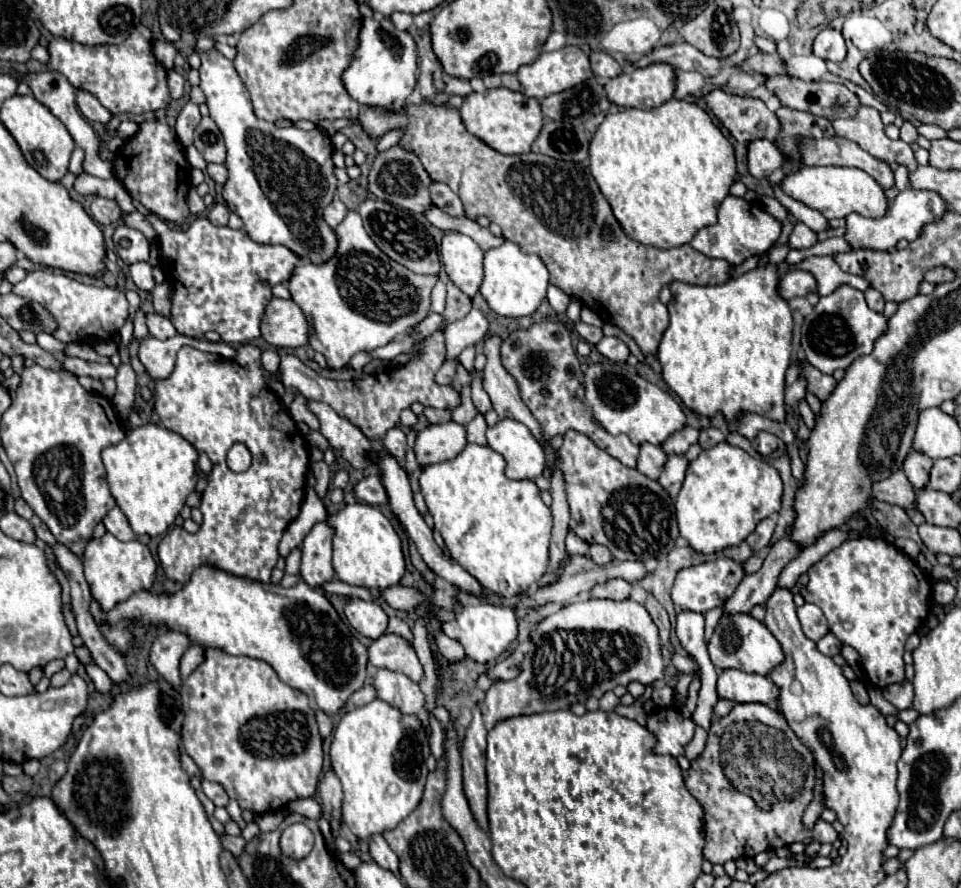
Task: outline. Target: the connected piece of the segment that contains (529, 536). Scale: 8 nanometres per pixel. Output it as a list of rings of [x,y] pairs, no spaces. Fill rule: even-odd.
[[[467,443],[455,459],[427,465],[419,475],[419,485],[427,509],[435,519],[435,529],[441,533],[451,557],[487,591],[511,597],[519,591],[527,591],[547,571],[553,527],[551,511],[541,501],[541,493],[533,481],[511,481],[505,477],[505,461],[497,451],[487,445]]]

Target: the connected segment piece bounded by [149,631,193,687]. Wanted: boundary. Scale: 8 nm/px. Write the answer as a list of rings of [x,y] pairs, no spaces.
[[[165,631],[161,633],[153,647],[151,647],[151,663],[153,667],[161,673],[163,679],[167,679],[167,683],[171,683],[171,687],[179,687],[181,679],[179,679],[179,659],[181,655],[191,647],[191,639],[187,639],[187,635],[179,635],[179,631]]]

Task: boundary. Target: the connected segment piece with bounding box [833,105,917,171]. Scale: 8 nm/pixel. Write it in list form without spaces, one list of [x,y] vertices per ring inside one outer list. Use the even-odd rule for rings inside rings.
[[[859,107],[857,115],[851,119],[837,119],[833,121],[833,127],[839,137],[845,137],[849,141],[855,141],[861,149],[871,153],[877,159],[883,159],[887,163],[903,163],[907,169],[915,169],[917,161],[913,157],[913,149],[897,139],[889,139],[883,131],[883,123],[879,117],[879,111],[873,107]]]

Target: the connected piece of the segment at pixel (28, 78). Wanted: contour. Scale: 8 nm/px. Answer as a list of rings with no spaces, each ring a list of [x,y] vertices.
[[[57,71],[23,73],[23,75],[11,73],[11,77],[15,77],[15,79],[21,81],[21,83],[27,83],[29,89],[31,89],[31,93],[33,93],[33,97],[35,97],[39,103],[43,103],[43,105],[69,129],[69,133],[71,133],[71,137],[75,139],[75,143],[77,143],[79,147],[83,147],[83,151],[85,151],[85,161],[83,161],[85,173],[95,175],[95,177],[99,177],[99,179],[111,179],[111,177],[113,177],[113,167],[111,167],[107,161],[101,161],[101,159],[99,159],[99,147],[101,147],[101,143],[99,143],[95,131],[87,125],[87,121],[85,121],[85,119],[79,115],[79,111],[77,111],[77,105],[75,105],[75,87],[71,87],[69,81],[67,81],[61,73],[57,73]]]

